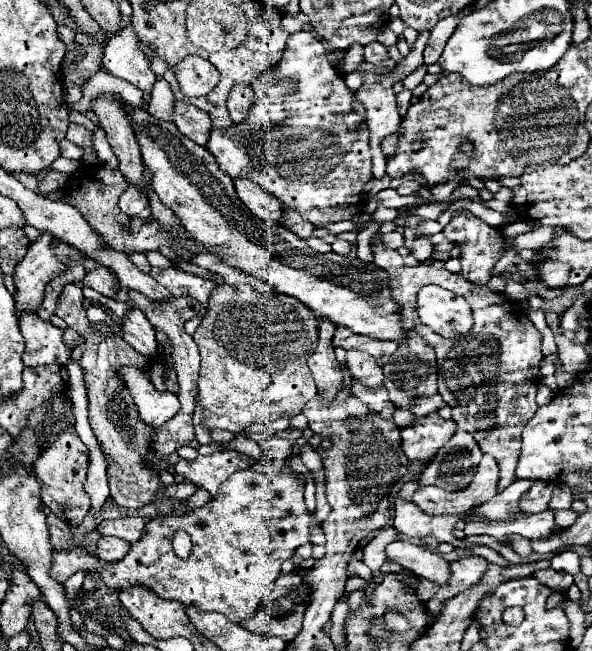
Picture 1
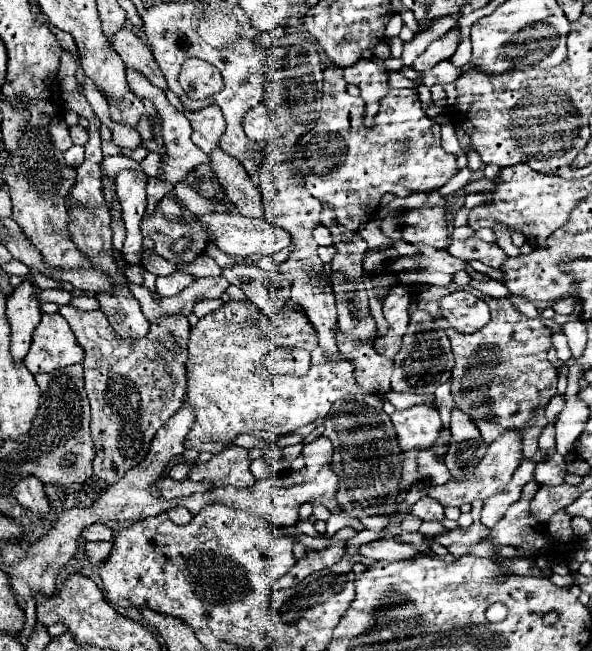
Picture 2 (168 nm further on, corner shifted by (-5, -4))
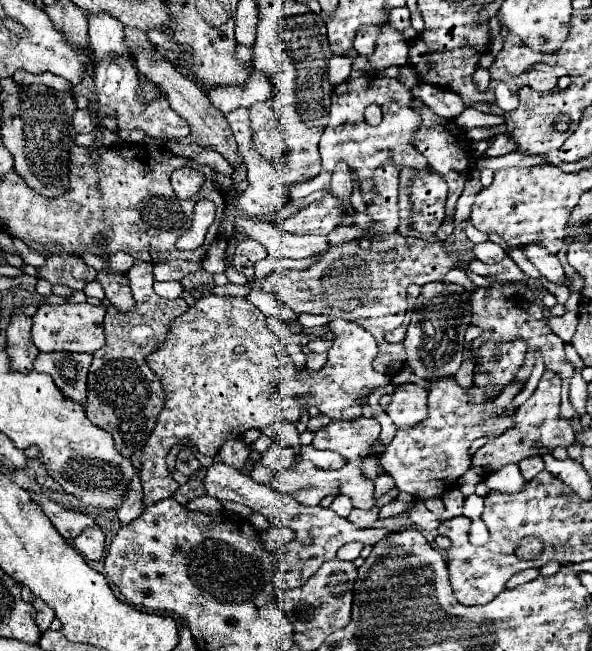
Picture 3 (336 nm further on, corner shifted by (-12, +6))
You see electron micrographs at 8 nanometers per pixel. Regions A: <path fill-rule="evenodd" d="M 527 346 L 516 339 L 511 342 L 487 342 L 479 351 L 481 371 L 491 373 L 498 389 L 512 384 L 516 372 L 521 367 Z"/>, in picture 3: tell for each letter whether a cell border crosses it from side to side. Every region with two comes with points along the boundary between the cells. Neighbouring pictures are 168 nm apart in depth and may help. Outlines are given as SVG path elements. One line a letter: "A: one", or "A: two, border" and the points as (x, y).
A: one

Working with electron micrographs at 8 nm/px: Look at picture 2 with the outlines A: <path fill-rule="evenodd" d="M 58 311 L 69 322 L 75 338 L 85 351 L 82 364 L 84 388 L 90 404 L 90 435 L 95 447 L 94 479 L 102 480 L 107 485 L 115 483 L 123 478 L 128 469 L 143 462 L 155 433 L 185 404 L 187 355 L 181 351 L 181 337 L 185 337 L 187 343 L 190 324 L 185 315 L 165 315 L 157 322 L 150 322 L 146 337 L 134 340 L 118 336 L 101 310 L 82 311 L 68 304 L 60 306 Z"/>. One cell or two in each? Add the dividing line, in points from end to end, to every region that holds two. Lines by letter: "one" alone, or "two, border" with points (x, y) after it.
A: one

